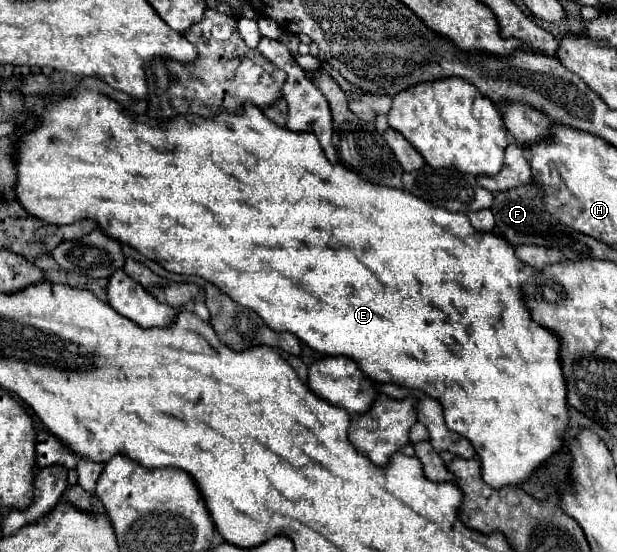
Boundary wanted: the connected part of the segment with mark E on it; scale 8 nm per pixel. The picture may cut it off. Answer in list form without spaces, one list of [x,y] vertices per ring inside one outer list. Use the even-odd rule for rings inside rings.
[[[75,89],[71,91],[71,95],[67,95],[63,101],[59,101],[55,107],[49,107],[47,113],[43,113],[41,117],[41,123],[35,131],[31,133],[25,133],[21,137],[21,141],[17,143],[17,199],[21,205],[25,205],[25,209],[47,221],[47,223],[53,223],[53,225],[65,225],[65,223],[75,223],[79,219],[95,219],[99,223],[99,227],[103,229],[103,233],[111,233],[111,237],[115,237],[117,241],[121,243],[127,243],[131,247],[135,247],[141,255],[157,261],[161,267],[165,267],[167,271],[173,271],[173,273],[181,273],[181,275],[199,275],[207,281],[211,281],[213,285],[217,285],[223,293],[227,293],[235,303],[243,305],[243,307],[249,307],[253,309],[255,313],[259,313],[259,317],[263,317],[263,321],[267,321],[267,325],[271,325],[271,329],[275,331],[289,331],[293,335],[297,335],[303,343],[307,343],[311,349],[323,353],[323,355],[343,355],[343,357],[349,357],[353,359],[355,363],[359,363],[359,367],[363,369],[363,373],[367,377],[373,377],[375,383],[395,383],[395,385],[401,385],[401,387],[407,387],[407,389],[423,389],[429,397],[437,399],[441,405],[443,405],[443,415],[445,415],[445,423],[449,427],[449,431],[455,431],[463,437],[467,437],[477,455],[479,455],[479,461],[481,461],[481,469],[483,469],[483,479],[487,485],[491,485],[493,489],[503,489],[503,487],[517,487],[517,485],[523,485],[527,479],[531,479],[533,471],[543,465],[551,455],[555,455],[559,451],[559,447],[563,447],[563,431],[569,427],[569,405],[567,405],[567,385],[565,385],[565,377],[563,377],[563,367],[561,367],[561,357],[559,357],[559,349],[561,349],[561,339],[551,331],[551,329],[545,329],[543,325],[535,323],[531,319],[531,311],[527,307],[527,301],[523,297],[523,285],[527,285],[527,281],[535,275],[535,269],[531,269],[529,265],[525,265],[523,261],[519,261],[519,257],[515,255],[515,247],[509,245],[501,235],[495,235],[495,233],[483,233],[483,231],[477,231],[465,213],[451,213],[447,209],[439,209],[439,207],[431,207],[427,201],[423,199],[417,199],[415,195],[403,191],[403,189],[387,189],[387,187],[381,187],[381,185],[371,185],[359,177],[355,177],[355,173],[351,173],[347,167],[343,167],[341,163],[329,163],[317,137],[313,133],[303,133],[303,131],[291,131],[291,129],[285,129],[285,127],[279,127],[275,125],[273,121],[269,121],[263,111],[259,107],[255,107],[253,103],[245,103],[245,111],[243,115],[229,115],[229,113],[221,113],[217,115],[215,119],[203,119],[199,115],[179,115],[179,117],[173,117],[173,119],[167,119],[167,121],[155,121],[155,119],[147,119],[147,117],[129,117],[121,111],[119,103],[113,101],[111,97],[99,93],[97,89]],[[445,349],[449,349],[457,361],[443,361],[439,359],[439,355],[445,353]]]

